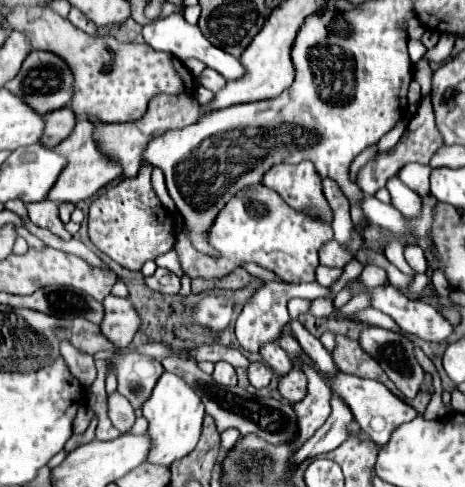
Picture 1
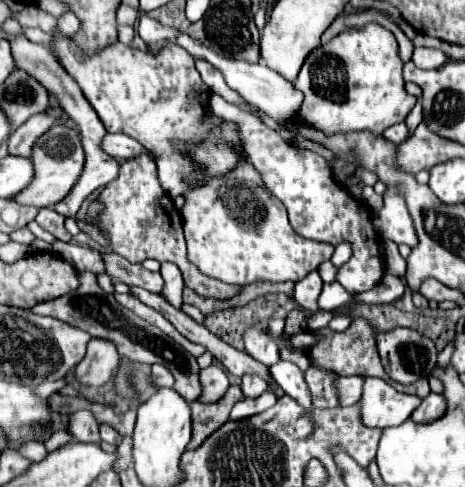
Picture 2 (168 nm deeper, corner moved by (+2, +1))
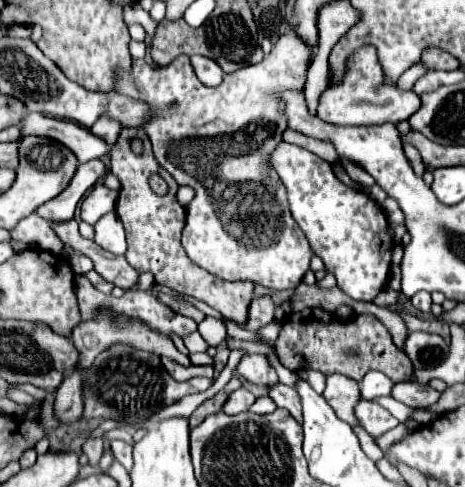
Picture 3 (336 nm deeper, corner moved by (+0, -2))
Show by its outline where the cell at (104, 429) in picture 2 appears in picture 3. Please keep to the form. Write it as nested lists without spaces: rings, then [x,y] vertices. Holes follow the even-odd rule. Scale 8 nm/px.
[[[112,440],[112,454],[126,470],[132,468],[132,444],[124,440]]]

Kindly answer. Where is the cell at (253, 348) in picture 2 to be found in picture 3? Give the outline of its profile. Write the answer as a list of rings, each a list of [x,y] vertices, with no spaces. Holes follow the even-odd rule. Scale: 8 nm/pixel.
[[[246,354],[238,364],[238,372],[256,386],[272,386],[278,382],[276,370],[262,354]]]

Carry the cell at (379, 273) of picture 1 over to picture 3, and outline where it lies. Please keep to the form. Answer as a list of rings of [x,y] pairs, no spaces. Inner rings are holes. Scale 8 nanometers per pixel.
[[[280,142],[270,156],[270,164],[278,172],[282,184],[286,186],[292,218],[308,238],[314,254],[324,260],[326,270],[336,276],[338,286],[354,300],[374,300],[378,292],[388,284],[390,274],[392,238],[388,236],[388,220],[384,210],[376,202],[372,202],[364,192],[354,190],[340,182],[332,166],[306,148]]]

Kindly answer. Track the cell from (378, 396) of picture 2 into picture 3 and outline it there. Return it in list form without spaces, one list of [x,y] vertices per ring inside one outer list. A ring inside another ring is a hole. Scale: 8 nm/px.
[[[394,384],[390,396],[410,408],[428,408],[438,402],[440,392],[428,384]]]

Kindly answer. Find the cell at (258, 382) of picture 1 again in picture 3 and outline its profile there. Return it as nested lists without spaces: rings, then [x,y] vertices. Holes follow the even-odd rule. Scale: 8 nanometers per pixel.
[[[238,388],[236,392],[230,394],[228,402],[224,404],[224,412],[226,414],[240,414],[244,410],[248,410],[248,406],[252,406],[256,400],[256,396],[252,392],[248,392],[246,388]]]

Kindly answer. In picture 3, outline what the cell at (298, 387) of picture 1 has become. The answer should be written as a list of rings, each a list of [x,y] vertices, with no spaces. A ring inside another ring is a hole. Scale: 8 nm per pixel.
[[[330,374],[326,378],[326,390],[322,396],[328,400],[328,404],[332,406],[340,420],[348,422],[350,426],[356,426],[358,420],[354,416],[354,404],[360,400],[356,380],[344,374]]]

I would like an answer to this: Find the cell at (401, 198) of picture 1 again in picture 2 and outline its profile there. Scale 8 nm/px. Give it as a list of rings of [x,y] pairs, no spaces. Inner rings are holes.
[[[386,189],[384,207],[374,213],[374,227],[382,237],[394,243],[406,243],[414,247],[418,241],[406,203],[402,201],[402,195],[396,189]]]

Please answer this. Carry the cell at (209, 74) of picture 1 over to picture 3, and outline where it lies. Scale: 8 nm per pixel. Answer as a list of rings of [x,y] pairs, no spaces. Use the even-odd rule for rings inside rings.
[[[192,56],[190,62],[198,80],[202,80],[206,86],[218,86],[224,80],[224,72],[214,60],[204,56]]]

